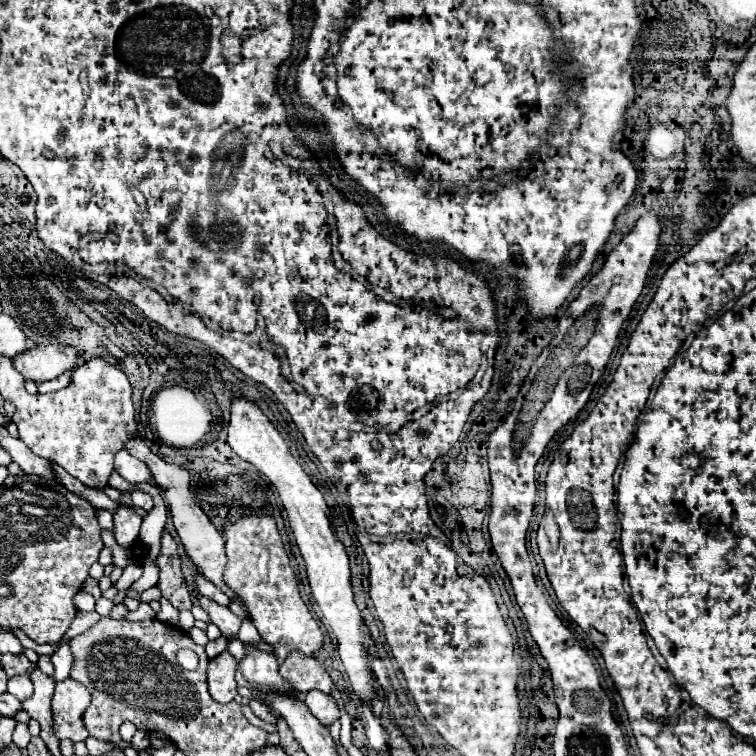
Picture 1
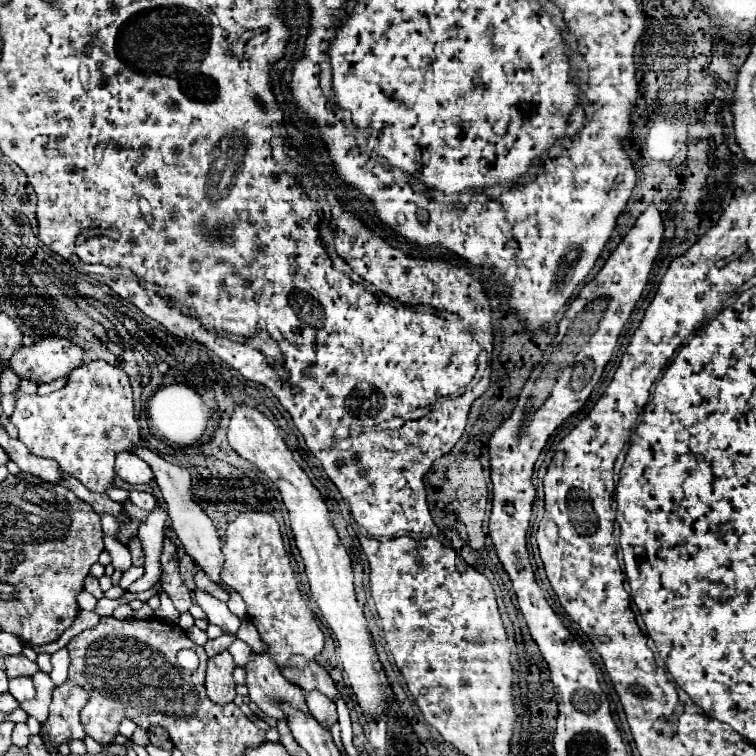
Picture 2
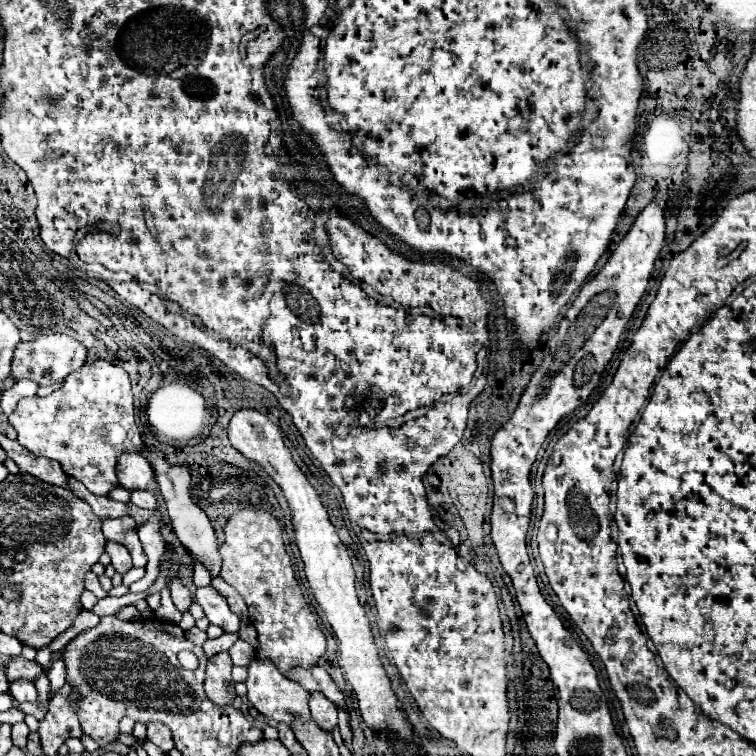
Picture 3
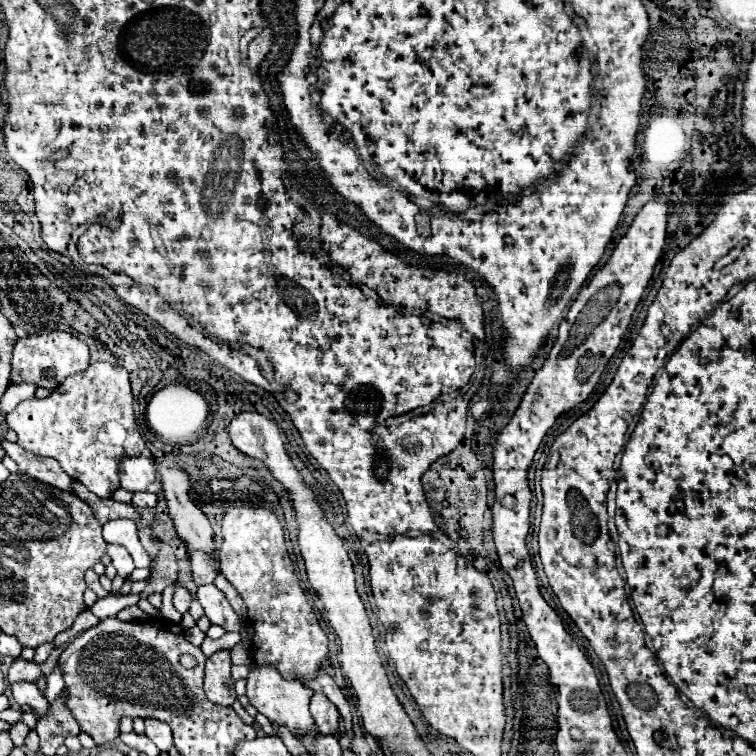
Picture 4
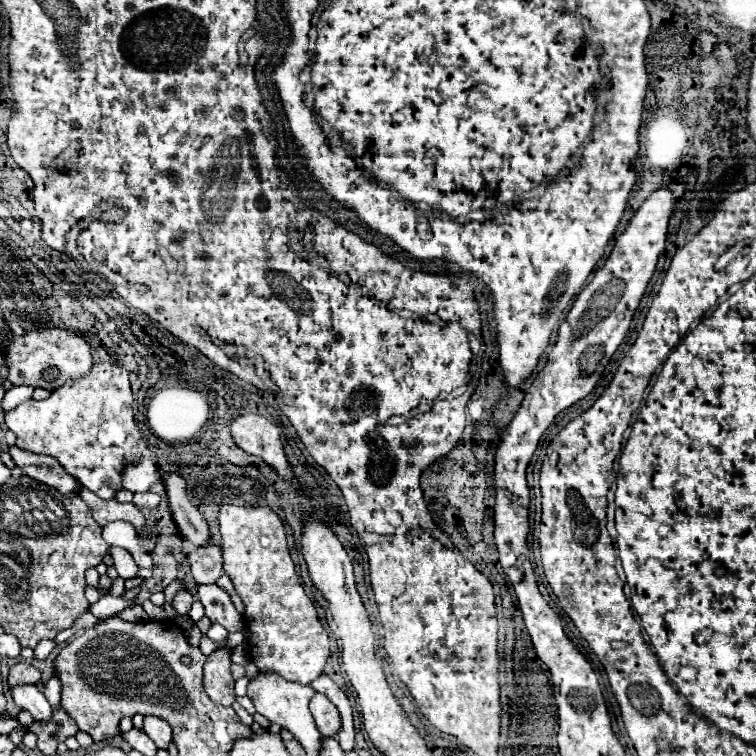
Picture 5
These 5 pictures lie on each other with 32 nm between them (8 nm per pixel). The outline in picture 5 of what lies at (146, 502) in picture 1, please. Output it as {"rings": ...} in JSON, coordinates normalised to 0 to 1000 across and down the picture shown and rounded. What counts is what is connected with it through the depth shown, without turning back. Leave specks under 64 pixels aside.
{"rings":[[[193,651],[193,653],[177,653],[177,667],[183,672],[204,672],[212,667],[212,653],[201,653],[201,651]]]}

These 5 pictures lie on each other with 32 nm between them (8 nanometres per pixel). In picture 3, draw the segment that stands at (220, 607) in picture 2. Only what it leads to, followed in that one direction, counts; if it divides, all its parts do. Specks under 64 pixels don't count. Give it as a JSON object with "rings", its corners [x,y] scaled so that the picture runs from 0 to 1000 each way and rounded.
{"rings":[[[283,775],[262,778],[259,796],[270,804],[270,812],[280,825],[291,828],[296,836],[315,836],[317,817],[304,807],[299,791]]]}

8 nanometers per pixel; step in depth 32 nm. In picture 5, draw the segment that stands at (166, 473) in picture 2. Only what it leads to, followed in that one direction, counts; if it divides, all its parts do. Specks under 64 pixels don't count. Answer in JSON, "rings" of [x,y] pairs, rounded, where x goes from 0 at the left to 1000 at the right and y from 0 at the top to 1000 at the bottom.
{"rings":[[[230,624],[220,635],[220,653],[228,685],[235,696],[235,704],[249,712],[257,722],[275,720],[275,693],[259,669],[251,667],[246,656],[246,638]]]}

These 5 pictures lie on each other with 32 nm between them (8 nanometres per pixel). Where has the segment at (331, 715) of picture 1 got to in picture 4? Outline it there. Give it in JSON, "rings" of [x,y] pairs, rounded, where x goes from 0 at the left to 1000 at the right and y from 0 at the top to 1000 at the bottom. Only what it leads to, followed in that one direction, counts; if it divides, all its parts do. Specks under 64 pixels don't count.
{"rings":[[[418,915],[410,926],[410,942],[418,952],[418,963],[423,971],[444,971],[450,960],[450,942],[447,937],[423,915]]]}

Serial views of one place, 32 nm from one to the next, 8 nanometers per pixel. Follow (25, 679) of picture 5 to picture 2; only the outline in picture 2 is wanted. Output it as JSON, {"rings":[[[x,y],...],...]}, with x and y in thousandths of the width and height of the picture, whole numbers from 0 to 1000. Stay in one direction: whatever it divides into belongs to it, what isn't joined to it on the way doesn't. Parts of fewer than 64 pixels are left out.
{"rings":[[[29,865],[24,868],[8,868],[8,892],[11,897],[24,897],[24,894],[45,894],[50,889],[50,878],[40,876]]]}

